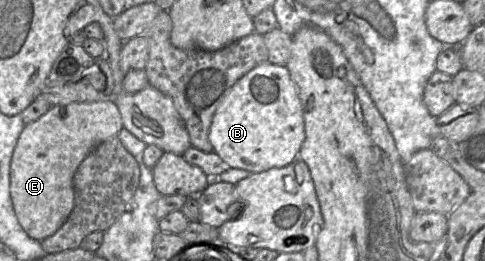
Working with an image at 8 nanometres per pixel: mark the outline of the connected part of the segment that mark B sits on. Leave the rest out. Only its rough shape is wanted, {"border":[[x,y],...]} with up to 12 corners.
{"border":[[286,66],[241,77],[212,118],[229,166],[293,162],[305,139]]}

